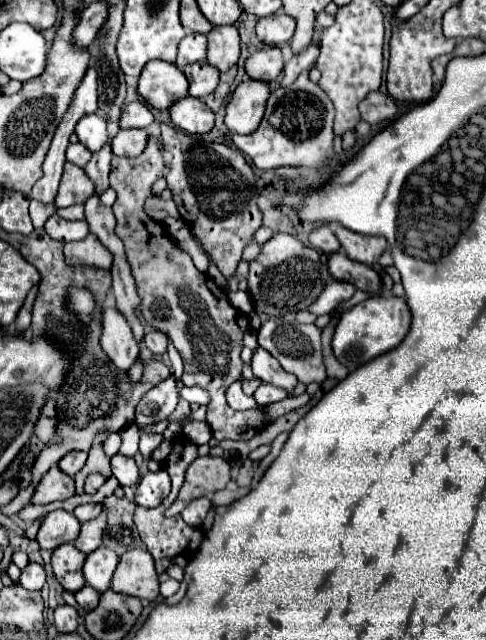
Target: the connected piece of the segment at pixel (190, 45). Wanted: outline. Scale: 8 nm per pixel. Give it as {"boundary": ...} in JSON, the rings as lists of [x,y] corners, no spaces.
{"boundary":[[[190,33],[190,35],[186,35],[186,37],[180,41],[180,45],[178,45],[176,67],[184,69],[188,63],[202,61],[204,55],[206,55],[206,35]]]}

